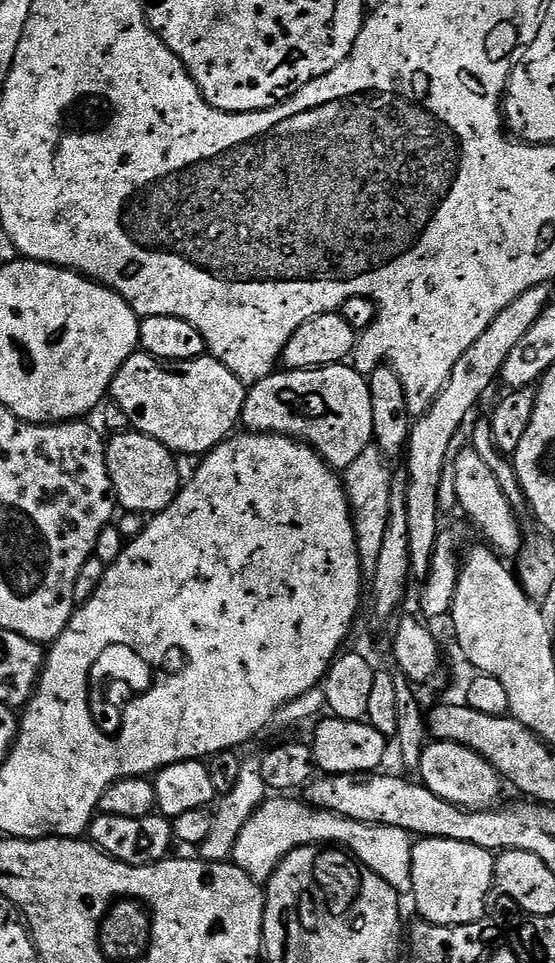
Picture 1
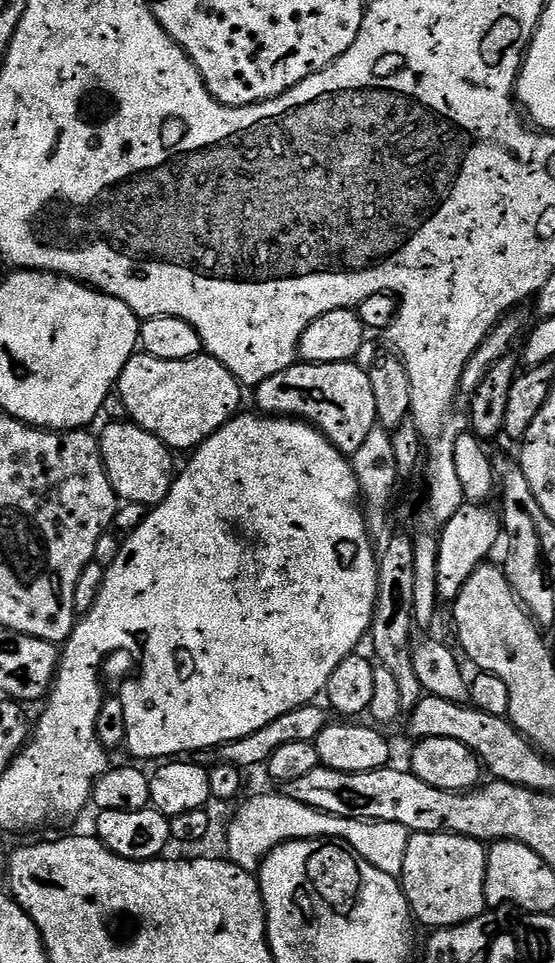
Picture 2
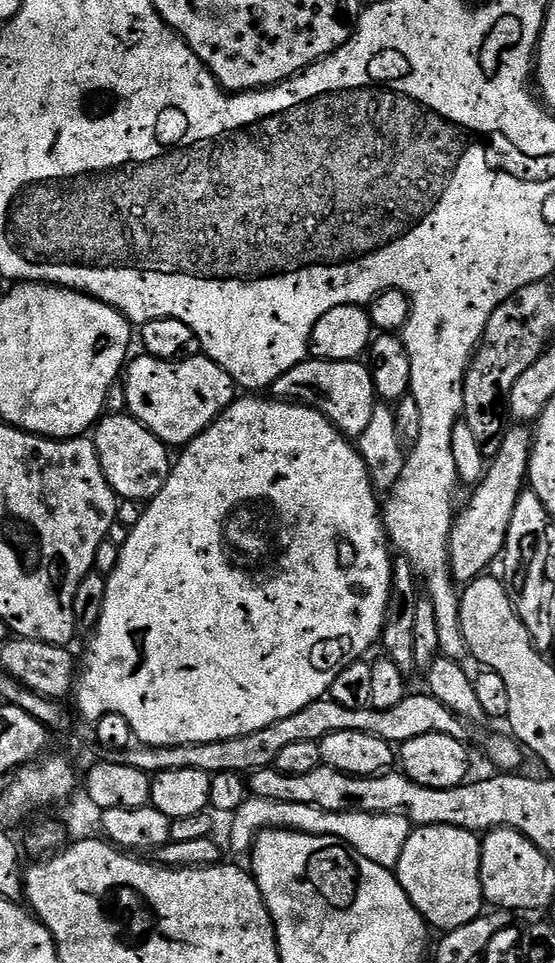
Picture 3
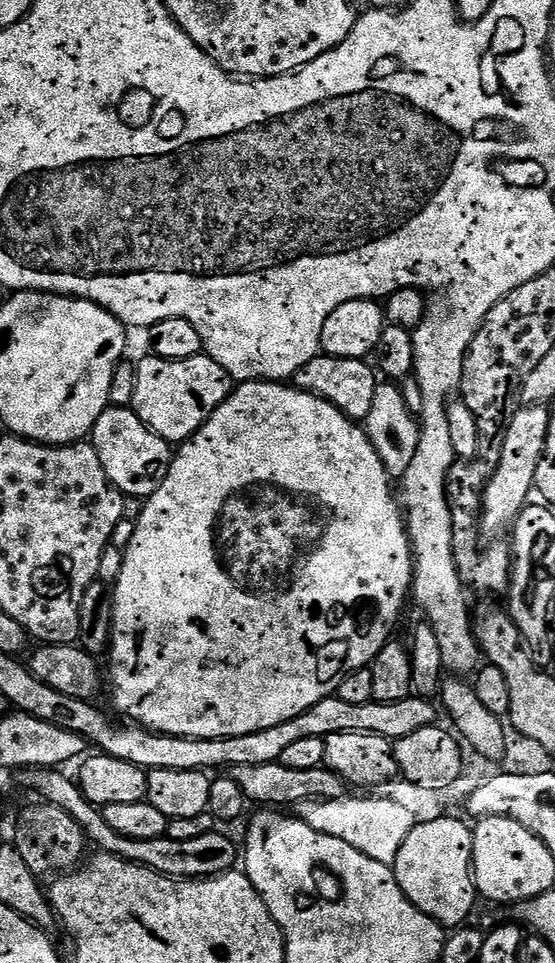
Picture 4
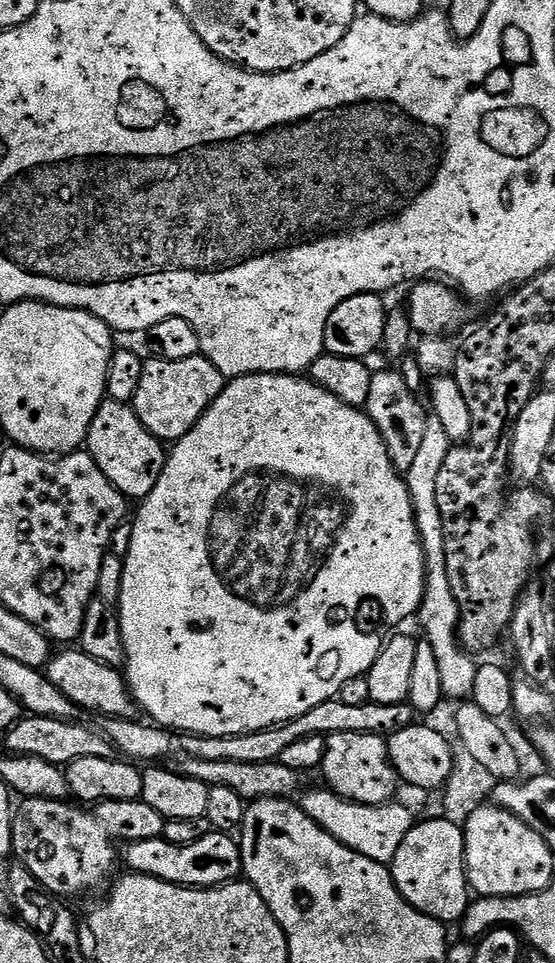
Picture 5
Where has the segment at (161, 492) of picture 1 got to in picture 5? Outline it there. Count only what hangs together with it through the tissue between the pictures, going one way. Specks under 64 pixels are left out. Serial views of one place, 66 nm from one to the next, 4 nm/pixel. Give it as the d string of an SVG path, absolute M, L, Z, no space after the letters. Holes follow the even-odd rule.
M105 399L94 414L94 422L90 422L86 451L94 458L94 462L98 462L102 474L110 478L112 485L125 498L136 499L136 502L143 501L150 490L154 490L166 459L165 445L154 434L150 434L146 426L142 426L131 403L123 404L110 399Z

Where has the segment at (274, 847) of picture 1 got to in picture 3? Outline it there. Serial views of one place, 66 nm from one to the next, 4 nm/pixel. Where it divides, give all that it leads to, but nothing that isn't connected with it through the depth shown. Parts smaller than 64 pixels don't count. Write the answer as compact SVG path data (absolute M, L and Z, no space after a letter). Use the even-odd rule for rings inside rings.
M249 795L236 812L231 813L232 825L228 828L228 840L236 852L247 853L251 849L256 833L266 828L291 828L294 832L309 832L315 836L337 836L362 858L378 862L378 866L395 869L398 858L402 858L402 846L410 838L414 827L406 816L394 814L366 814L365 812L327 812L314 806L302 806L290 802L270 802L266 798Z

